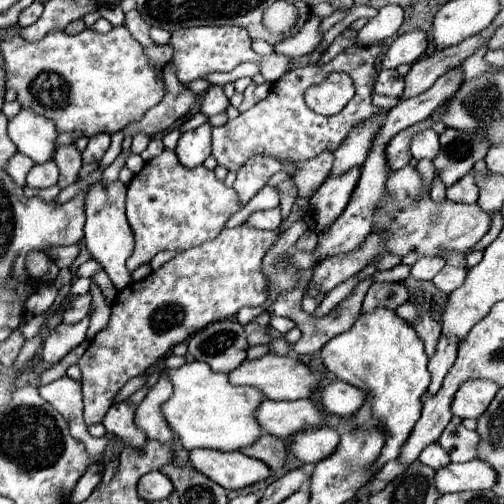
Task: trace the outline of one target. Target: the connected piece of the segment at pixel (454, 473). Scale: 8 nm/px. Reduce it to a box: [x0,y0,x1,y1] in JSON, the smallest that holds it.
[436,460,496,492]

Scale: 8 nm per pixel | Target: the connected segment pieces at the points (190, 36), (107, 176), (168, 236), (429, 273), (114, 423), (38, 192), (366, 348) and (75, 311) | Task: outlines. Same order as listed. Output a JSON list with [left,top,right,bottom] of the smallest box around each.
[[168,26,290,84],[100,150,131,184],[126,150,242,272],[412,256,446,280],[102,402,146,452],[24,186,60,200],[320,308,430,472],[62,294,92,324]]

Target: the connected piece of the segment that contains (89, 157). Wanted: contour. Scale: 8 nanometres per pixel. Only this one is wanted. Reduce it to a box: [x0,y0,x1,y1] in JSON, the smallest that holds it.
[82,134,110,162]

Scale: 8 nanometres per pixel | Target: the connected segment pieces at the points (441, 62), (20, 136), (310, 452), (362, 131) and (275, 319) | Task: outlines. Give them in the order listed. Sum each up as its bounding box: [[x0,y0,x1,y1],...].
[[402,36,486,100],[8,108,58,164],[288,426,340,464],[332,110,386,174],[270,316,296,336]]

